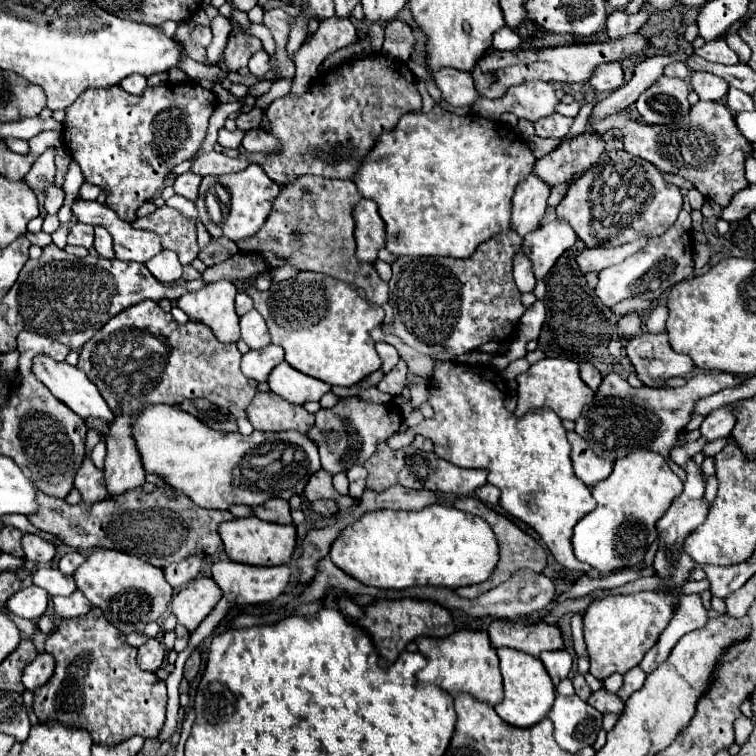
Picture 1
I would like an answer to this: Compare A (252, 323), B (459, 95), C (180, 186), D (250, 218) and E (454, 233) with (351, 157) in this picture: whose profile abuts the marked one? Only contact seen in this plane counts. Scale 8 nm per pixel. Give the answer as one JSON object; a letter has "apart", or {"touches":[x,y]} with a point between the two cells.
{"A":"apart","B":"apart","C":{"touches":[196,173]},"D":{"touches":[248,167]},"E":{"touches":[379,138]}}

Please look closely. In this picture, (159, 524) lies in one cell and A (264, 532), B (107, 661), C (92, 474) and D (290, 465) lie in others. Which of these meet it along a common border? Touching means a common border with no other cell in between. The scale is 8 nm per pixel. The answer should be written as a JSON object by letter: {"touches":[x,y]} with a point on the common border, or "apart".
{"A":{"touches":[219,532]},"B":"apart","C":{"touches":[95,502]},"D":{"touches":[195,503]}}

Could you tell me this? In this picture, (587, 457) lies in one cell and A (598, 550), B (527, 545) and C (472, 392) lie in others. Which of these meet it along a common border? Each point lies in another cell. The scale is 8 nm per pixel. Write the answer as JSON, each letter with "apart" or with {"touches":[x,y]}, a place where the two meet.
{"A":{"touches":[606,477]},"B":"apart","C":{"touches":[572,463]}}

